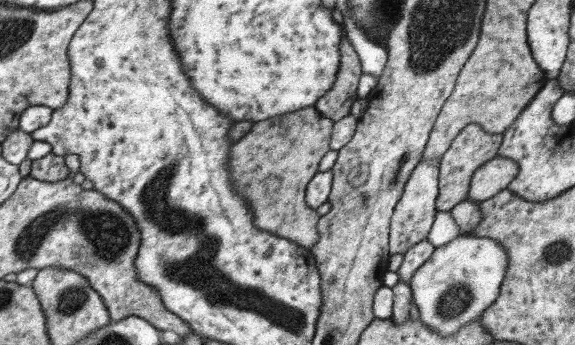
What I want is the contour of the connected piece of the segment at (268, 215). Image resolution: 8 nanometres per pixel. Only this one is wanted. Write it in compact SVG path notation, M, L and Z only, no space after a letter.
M311 106L256 122L245 136L231 145L229 179L233 181L237 193L241 193L245 201L249 199L249 209L253 213L253 223L257 228L298 243L307 249L311 249L317 243L319 240L317 224L320 215L305 203L305 193L307 184L318 172L319 162L331 150L333 126L333 120L321 115L315 106Z

